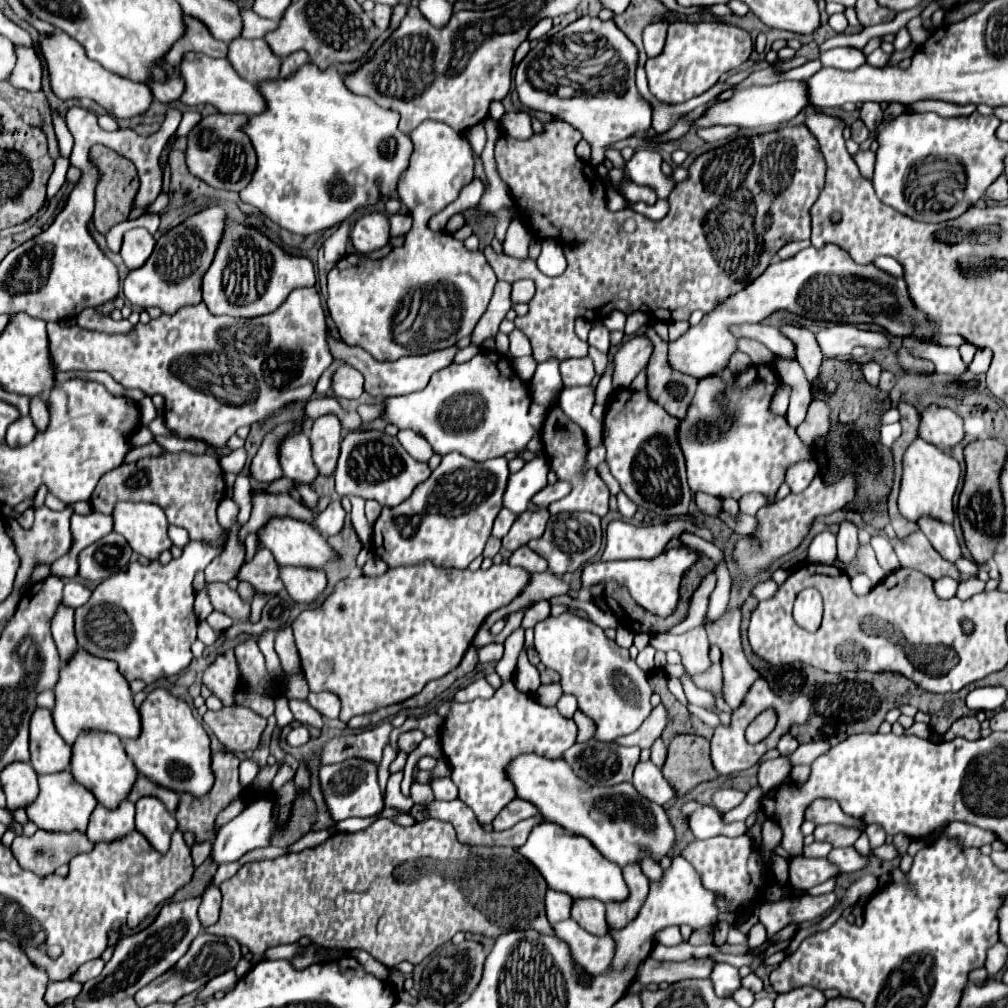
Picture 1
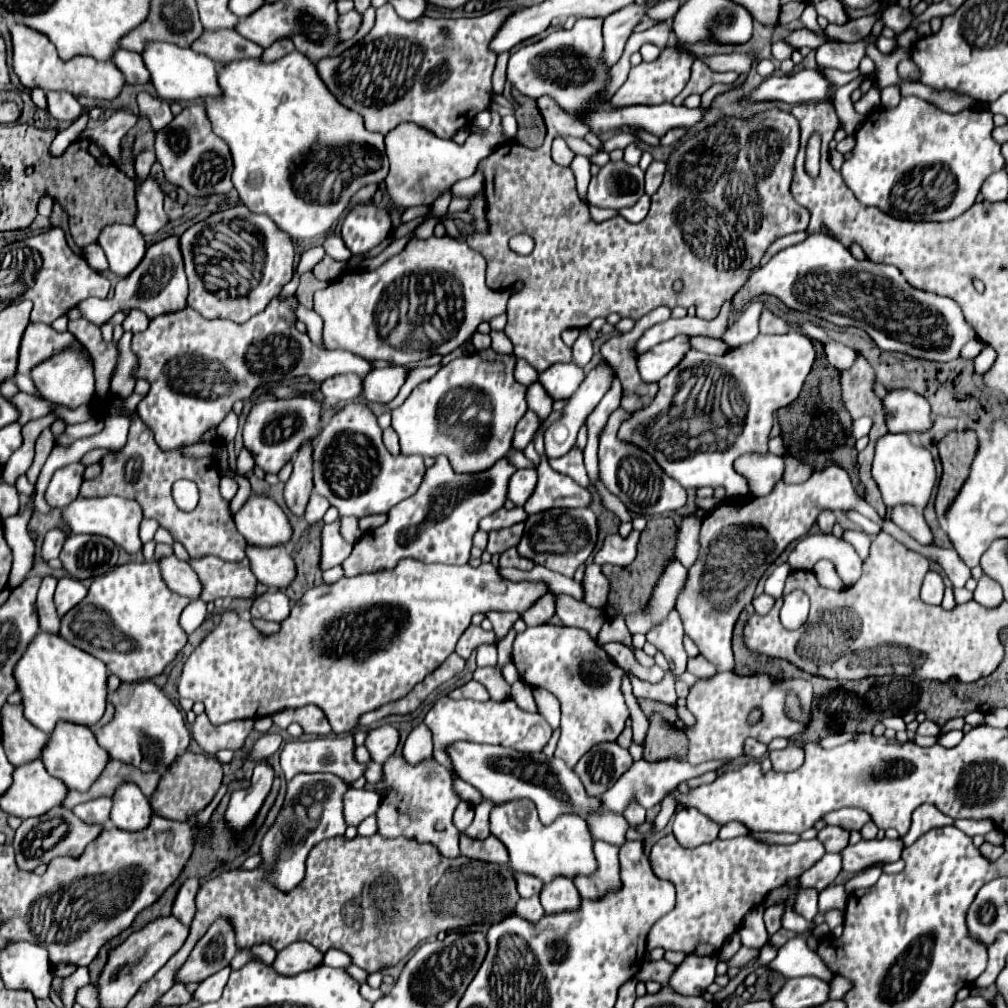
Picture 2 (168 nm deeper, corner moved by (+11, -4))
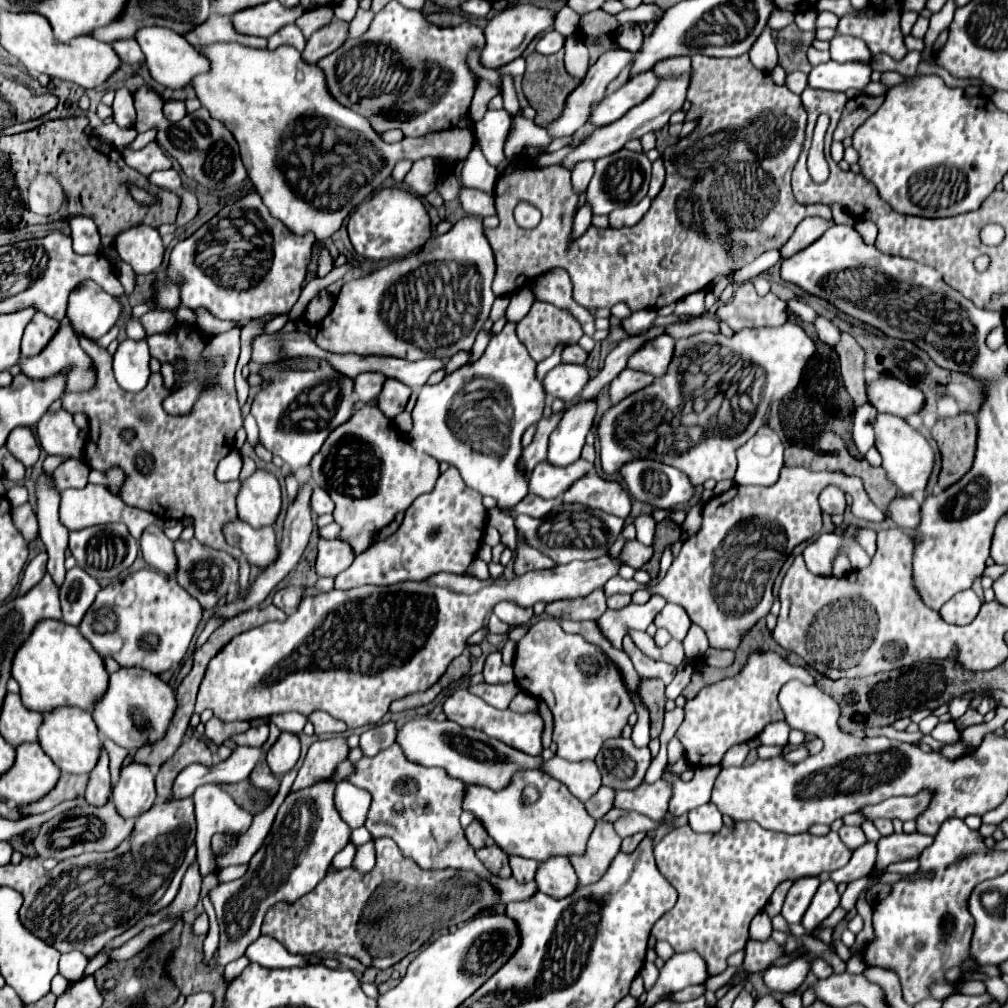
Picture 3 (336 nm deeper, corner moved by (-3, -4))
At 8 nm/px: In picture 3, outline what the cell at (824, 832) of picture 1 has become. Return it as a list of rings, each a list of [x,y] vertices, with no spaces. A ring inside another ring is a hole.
[[[842,826],[840,828],[840,840],[850,848],[850,850],[856,850],[858,846],[862,846],[864,842],[866,842],[866,836],[864,836],[864,832],[862,832],[862,828],[860,826]]]

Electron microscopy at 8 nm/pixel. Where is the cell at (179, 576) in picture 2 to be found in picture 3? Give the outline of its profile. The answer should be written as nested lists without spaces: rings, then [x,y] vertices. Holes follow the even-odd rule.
[[[148,526],[140,538],[140,546],[144,560],[152,568],[164,572],[170,578],[176,576],[176,552],[172,548],[172,540],[162,532],[160,526]]]

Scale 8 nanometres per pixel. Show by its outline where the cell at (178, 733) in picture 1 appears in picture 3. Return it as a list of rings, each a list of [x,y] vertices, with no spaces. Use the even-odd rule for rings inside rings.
[[[120,668],[118,672],[110,674],[108,692],[94,706],[92,716],[102,736],[114,740],[126,750],[134,750],[162,740],[164,732],[168,732],[174,712],[176,694],[166,682],[142,668]]]

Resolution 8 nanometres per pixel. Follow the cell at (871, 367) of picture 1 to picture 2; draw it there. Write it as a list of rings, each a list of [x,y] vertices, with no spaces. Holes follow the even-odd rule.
[[[832,338],[828,342],[824,342],[824,352],[826,352],[828,362],[838,370],[848,368],[850,362],[854,362],[854,356],[856,356],[856,352],[852,348],[848,348],[842,342],[832,340]]]

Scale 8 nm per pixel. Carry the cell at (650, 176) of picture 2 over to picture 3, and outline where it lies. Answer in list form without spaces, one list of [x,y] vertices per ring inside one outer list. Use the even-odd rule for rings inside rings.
[[[658,158],[654,164],[652,164],[652,182],[650,182],[650,190],[648,190],[648,196],[656,196],[664,184],[664,160]]]

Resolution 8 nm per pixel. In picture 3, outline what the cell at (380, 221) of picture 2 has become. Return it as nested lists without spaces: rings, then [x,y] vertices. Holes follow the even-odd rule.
[[[382,188],[370,200],[362,202],[348,220],[348,234],[350,234],[350,242],[352,242],[352,246],[356,250],[356,254],[364,256],[368,260],[390,260],[390,258],[406,256],[416,246],[422,246],[428,238],[432,238],[430,218],[428,218],[428,212],[426,212],[424,204],[414,194],[406,192],[404,188]]]

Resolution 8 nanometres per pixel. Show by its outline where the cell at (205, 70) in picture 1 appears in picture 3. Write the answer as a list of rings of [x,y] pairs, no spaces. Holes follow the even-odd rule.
[[[142,28],[136,34],[136,42],[140,44],[140,48],[146,56],[146,66],[150,70],[152,78],[164,88],[182,90],[186,86],[190,86],[198,74],[204,74],[210,68],[208,58],[198,48],[188,44],[188,40],[184,36],[176,36],[176,32],[168,32],[168,28]]]

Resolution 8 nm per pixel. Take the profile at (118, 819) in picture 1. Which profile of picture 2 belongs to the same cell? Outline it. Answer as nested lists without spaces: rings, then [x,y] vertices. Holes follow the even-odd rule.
[[[106,796],[94,798],[94,800],[74,806],[74,814],[78,818],[86,820],[88,824],[106,824],[108,816],[110,816],[110,804],[112,804],[112,800]]]

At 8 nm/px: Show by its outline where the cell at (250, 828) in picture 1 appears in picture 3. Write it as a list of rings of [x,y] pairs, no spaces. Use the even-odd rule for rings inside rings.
[[[282,732],[278,742],[268,752],[268,768],[274,774],[286,774],[300,758],[300,740],[292,732]]]

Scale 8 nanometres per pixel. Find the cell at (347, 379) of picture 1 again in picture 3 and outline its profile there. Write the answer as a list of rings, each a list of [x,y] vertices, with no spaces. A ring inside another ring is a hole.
[[[364,372],[364,374],[358,374],[354,378],[354,392],[356,392],[358,400],[364,402],[364,404],[372,402],[380,394],[384,380],[386,378],[380,372]]]

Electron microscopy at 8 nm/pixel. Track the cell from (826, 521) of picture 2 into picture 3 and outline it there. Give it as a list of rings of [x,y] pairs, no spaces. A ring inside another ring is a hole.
[[[828,486],[822,494],[820,494],[820,508],[822,512],[836,516],[836,514],[844,514],[846,510],[846,496],[840,488],[836,486]]]

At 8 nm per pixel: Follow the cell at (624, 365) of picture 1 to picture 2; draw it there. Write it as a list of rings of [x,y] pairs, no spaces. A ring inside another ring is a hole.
[[[598,364],[596,368],[592,368],[586,378],[582,380],[582,384],[578,386],[578,390],[566,400],[564,408],[562,408],[562,418],[558,418],[556,422],[552,422],[546,432],[544,432],[544,448],[546,448],[546,454],[548,458],[560,458],[564,456],[566,452],[570,452],[576,444],[576,434],[580,430],[580,426],[586,422],[588,414],[596,408],[596,404],[602,400],[602,396],[608,392],[610,388],[610,382],[612,382],[612,376],[614,376],[614,370],[610,368],[610,364]]]

